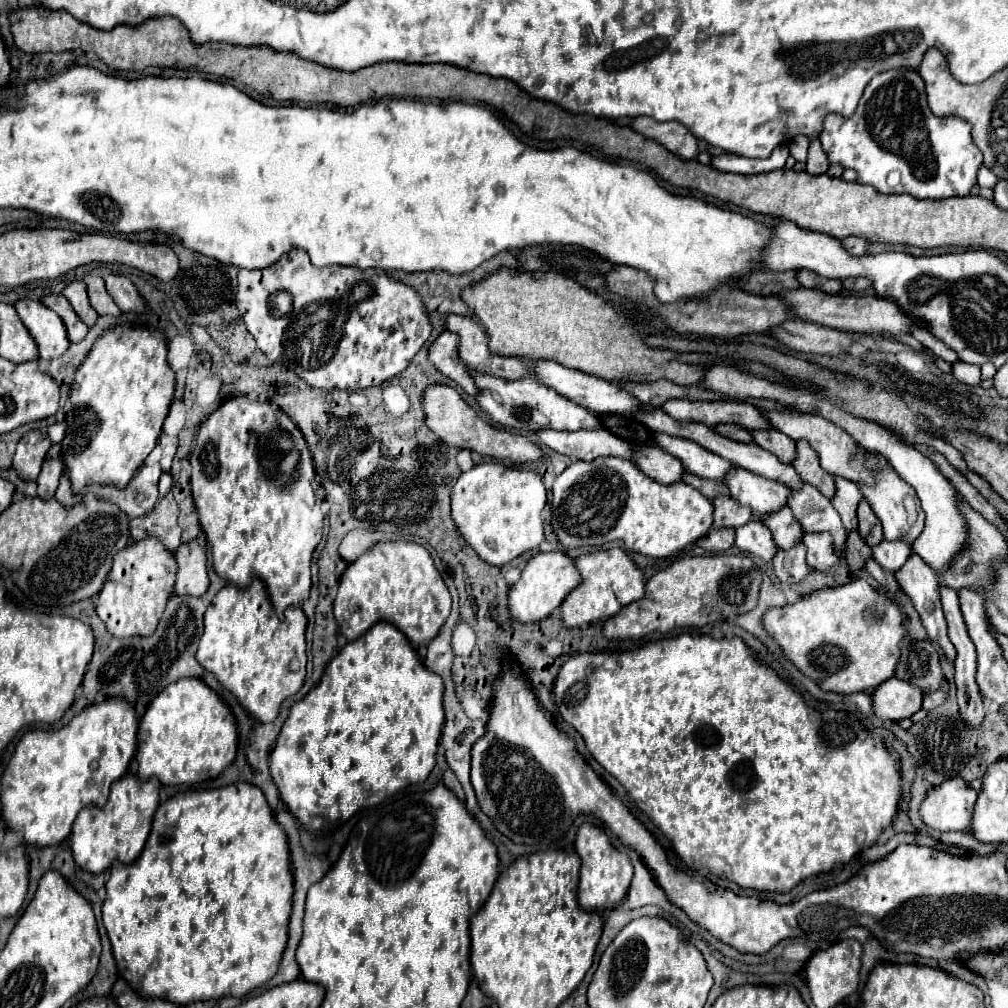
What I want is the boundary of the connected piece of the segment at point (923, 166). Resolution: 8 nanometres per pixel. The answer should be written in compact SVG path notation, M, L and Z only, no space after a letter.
M889 69L879 73L869 85L851 117L829 113L825 117L825 129L821 133L823 149L829 163L841 163L845 169L855 169L859 183L867 183L885 195L909 193L917 199L949 199L965 197L971 187L977 185L977 169L983 163L981 151L971 139L971 123L959 117L935 117L927 105L925 81L913 69Z

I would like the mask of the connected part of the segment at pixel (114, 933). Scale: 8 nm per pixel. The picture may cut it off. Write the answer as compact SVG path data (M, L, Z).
M233 783L233 785L227 785L227 787L201 789L201 791L193 791L193 793L185 791L185 793L177 793L175 797L171 797L161 803L159 809L157 809L157 813L155 813L153 827L151 827L149 839L147 839L141 855L131 865L127 865L127 867L123 863L113 863L111 865L111 877L105 883L105 887L107 887L107 899L103 903L103 925L105 925L105 929L109 933L109 939L111 939L113 957L117 961L117 969L119 969L121 977L133 987L133 991L137 991L145 999L163 999L163 1001L169 1001L169 1003L175 1001L179 1007L183 1007L183 1005L187 1005L191 1001L207 1001L207 999L221 999L221 997L243 997L251 989L255 989L255 987L263 985L265 981L269 981L273 977L273 971L277 971L277 959L281 959L281 951L285 951L285 939L287 939L287 929L289 929L289 911L291 911L291 905L293 905L293 875L289 871L289 845L287 845L287 835L283 833L281 825L275 821L275 817L271 813L271 807L267 805L265 795L261 793L259 787L255 787L251 783Z

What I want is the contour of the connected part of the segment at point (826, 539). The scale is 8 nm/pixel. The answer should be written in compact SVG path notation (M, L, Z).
M805 533L803 543L807 547L807 563L813 569L829 571L839 565L837 553L831 547L831 535L825 533Z

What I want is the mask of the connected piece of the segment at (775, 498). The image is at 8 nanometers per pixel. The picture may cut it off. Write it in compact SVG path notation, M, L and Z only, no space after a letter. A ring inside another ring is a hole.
M745 469L733 471L733 475L725 479L725 485L731 489L731 497L741 505L751 507L753 517L757 519L783 509L791 495L789 487Z

